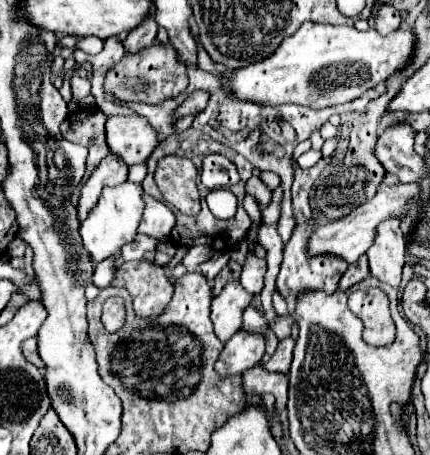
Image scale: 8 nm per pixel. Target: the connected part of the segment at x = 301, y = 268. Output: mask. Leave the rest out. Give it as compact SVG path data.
M323 158L319 164L315 164L313 168L301 168L297 162L293 162L293 170L295 170L295 178L293 178L293 186L291 186L291 194L293 194L293 214L295 214L295 228L291 234L291 240L287 242L285 250L283 250L283 262L281 262L281 270L277 274L277 290L281 292L281 296L289 302L293 302L301 292L305 290L325 290L327 294L335 292L337 282L341 278L341 274L347 270L347 262L339 260L339 256L307 256L307 240L311 238L311 232L315 232L317 224L313 220L313 208L309 204L311 200L311 186L315 184L315 180L319 178L319 174L323 172L323 168L333 160L331 158Z

